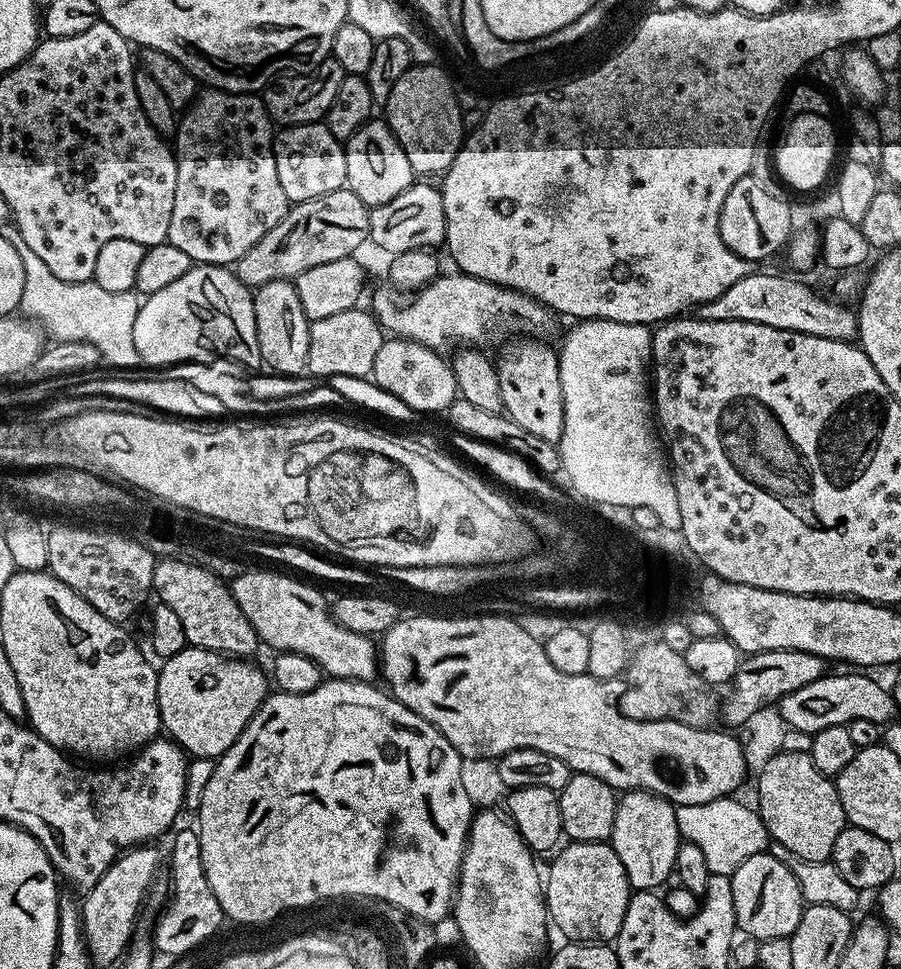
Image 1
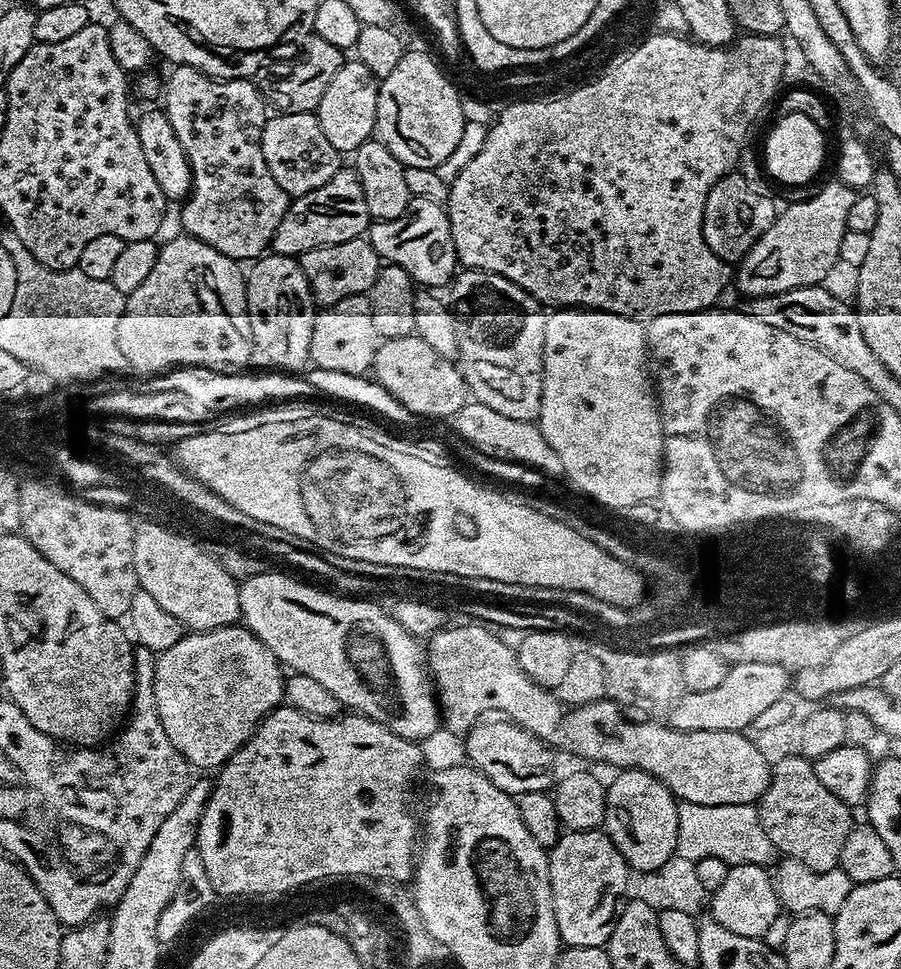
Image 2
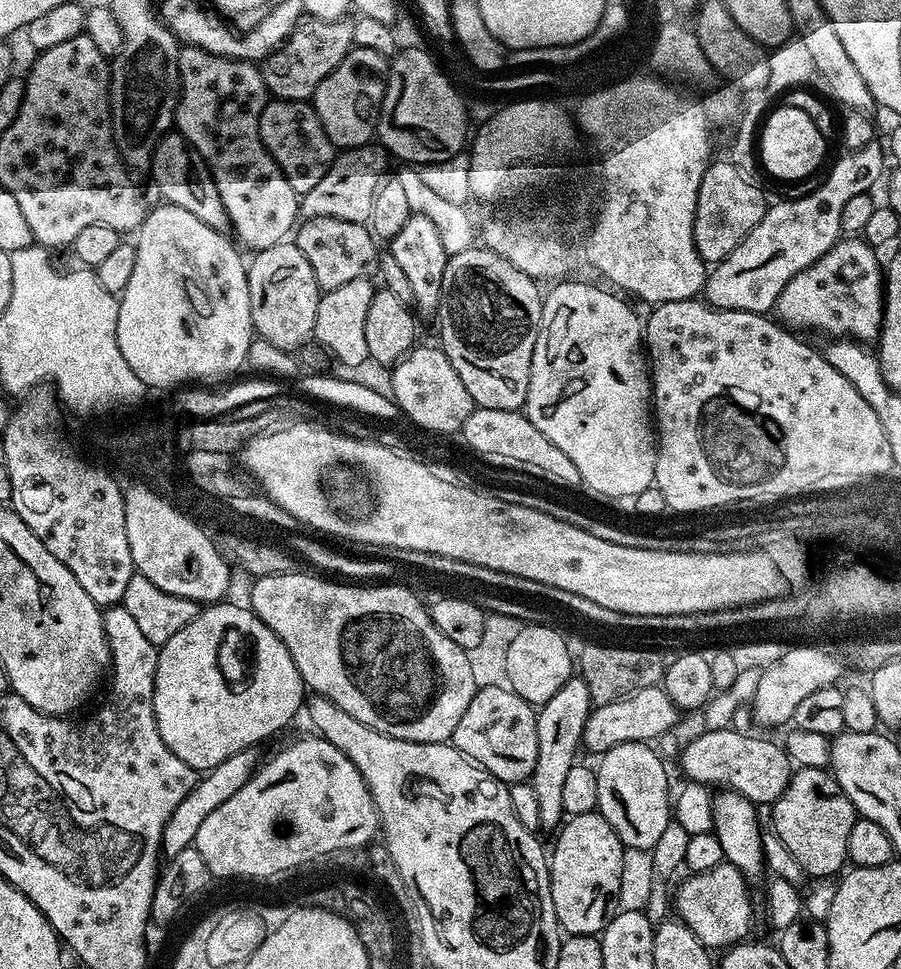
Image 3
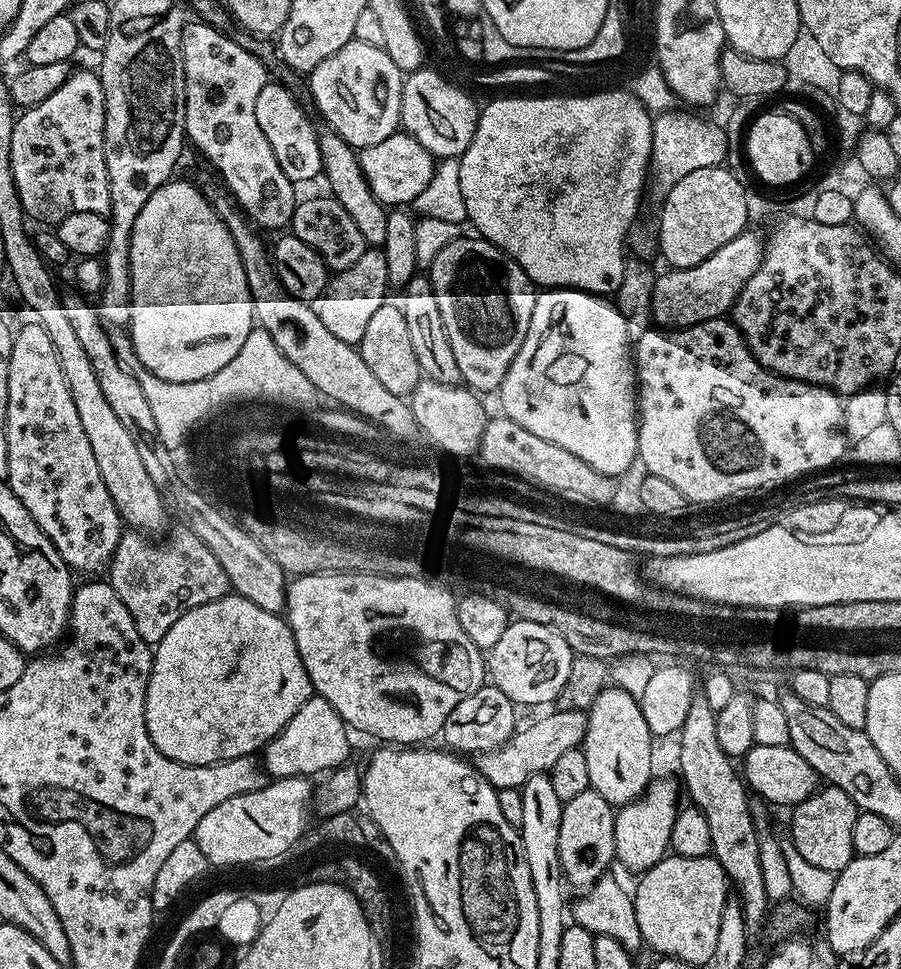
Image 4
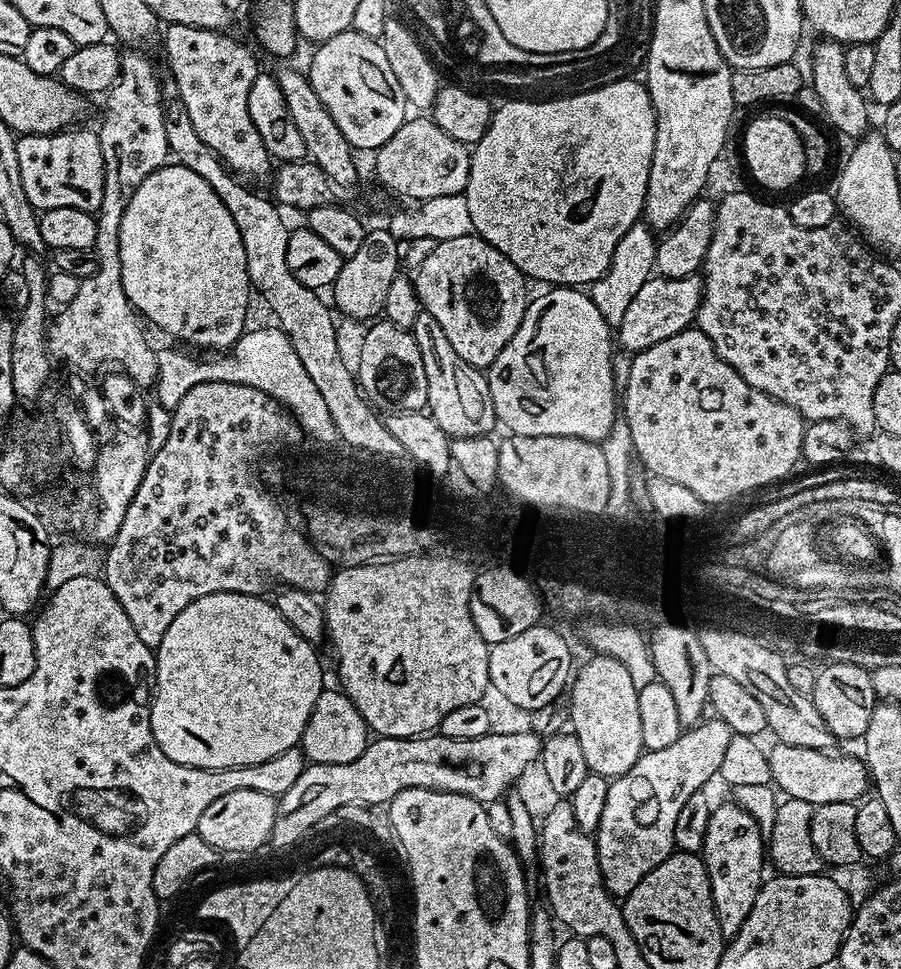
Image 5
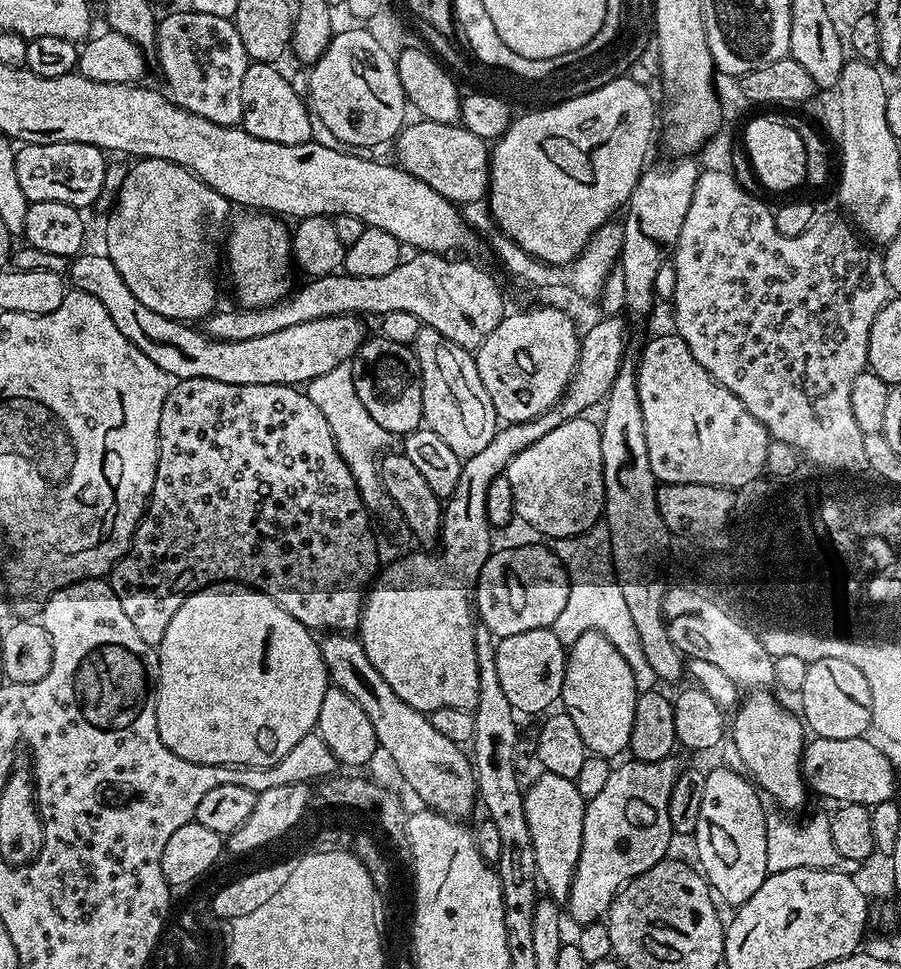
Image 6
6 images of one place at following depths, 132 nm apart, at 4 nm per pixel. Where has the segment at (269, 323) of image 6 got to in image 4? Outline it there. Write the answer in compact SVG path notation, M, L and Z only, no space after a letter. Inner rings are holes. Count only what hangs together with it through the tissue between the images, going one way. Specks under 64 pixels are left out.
M457 238L443 246L430 267L430 279L442 313L442 326L446 326L450 338L450 350L454 350L454 362L458 362L460 380L485 394L499 389L510 362L522 350L538 288L501 248L483 238L475 239Z

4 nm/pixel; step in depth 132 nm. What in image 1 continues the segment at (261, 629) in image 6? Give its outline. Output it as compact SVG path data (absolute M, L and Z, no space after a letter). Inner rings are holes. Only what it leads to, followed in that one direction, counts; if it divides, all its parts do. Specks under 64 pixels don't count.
M186 647L178 654L167 657L158 672L158 710L163 731L175 740L189 757L212 756L218 758L246 730L250 718L260 709L260 704L270 692L270 680L260 668L252 665L248 658L229 658L222 652L211 652L205 648Z

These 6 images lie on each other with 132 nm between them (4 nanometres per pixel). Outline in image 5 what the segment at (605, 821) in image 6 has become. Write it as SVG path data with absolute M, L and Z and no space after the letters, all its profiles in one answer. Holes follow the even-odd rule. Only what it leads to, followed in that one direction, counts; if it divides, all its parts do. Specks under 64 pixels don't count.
M715 718L705 719L681 731L674 746L663 750L645 751L626 770L626 774L615 777L608 785L606 807L602 810L602 822L598 822L594 833L596 853L602 870L604 884L617 898L629 896L667 856L674 851L674 822L682 805L690 794L701 791L707 780L716 780L726 746L733 736L726 722Z

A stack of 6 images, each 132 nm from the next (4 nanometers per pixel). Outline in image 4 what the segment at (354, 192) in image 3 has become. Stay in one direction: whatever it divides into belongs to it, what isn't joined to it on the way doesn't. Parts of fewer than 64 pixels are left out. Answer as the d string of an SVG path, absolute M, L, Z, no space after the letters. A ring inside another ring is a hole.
M397 130L390 138L378 142L378 146L366 146L359 149L358 167L374 198L378 198L381 204L385 206L408 206L418 198L422 190L430 185L430 180L436 172L437 165L434 163L434 157L413 136L409 136L402 130Z

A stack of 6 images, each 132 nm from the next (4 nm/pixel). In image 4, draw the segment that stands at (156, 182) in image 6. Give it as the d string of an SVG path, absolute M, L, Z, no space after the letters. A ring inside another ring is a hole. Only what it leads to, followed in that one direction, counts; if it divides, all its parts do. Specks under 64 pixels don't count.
M173 178L167 184L163 184L142 206L142 214L138 214L138 222L134 222L134 230L130 238L130 274L132 275L132 295L130 297L130 311L126 331L132 335L132 348L140 359L139 367L149 371L166 382L195 382L198 379L208 378L215 374L234 358L238 350L242 349L242 342L250 334L254 327L252 315L252 295L246 286L246 274L242 270L242 258L238 258L238 250L234 246L234 238L226 230L224 223L220 221L220 215L212 209L212 203L208 201L207 195L199 192L192 184L184 180Z

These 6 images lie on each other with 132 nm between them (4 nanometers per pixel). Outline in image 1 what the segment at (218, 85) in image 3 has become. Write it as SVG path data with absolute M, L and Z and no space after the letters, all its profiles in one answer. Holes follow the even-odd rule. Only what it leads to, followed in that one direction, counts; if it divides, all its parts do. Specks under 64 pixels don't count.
M204 91L179 117L174 133L178 186L174 190L174 214L170 214L167 243L190 254L195 263L232 266L250 246L266 238L266 234L282 222L290 201L286 198L286 190L282 190L282 182L278 182L278 166L272 149L274 124L264 108L263 99L256 94Z

